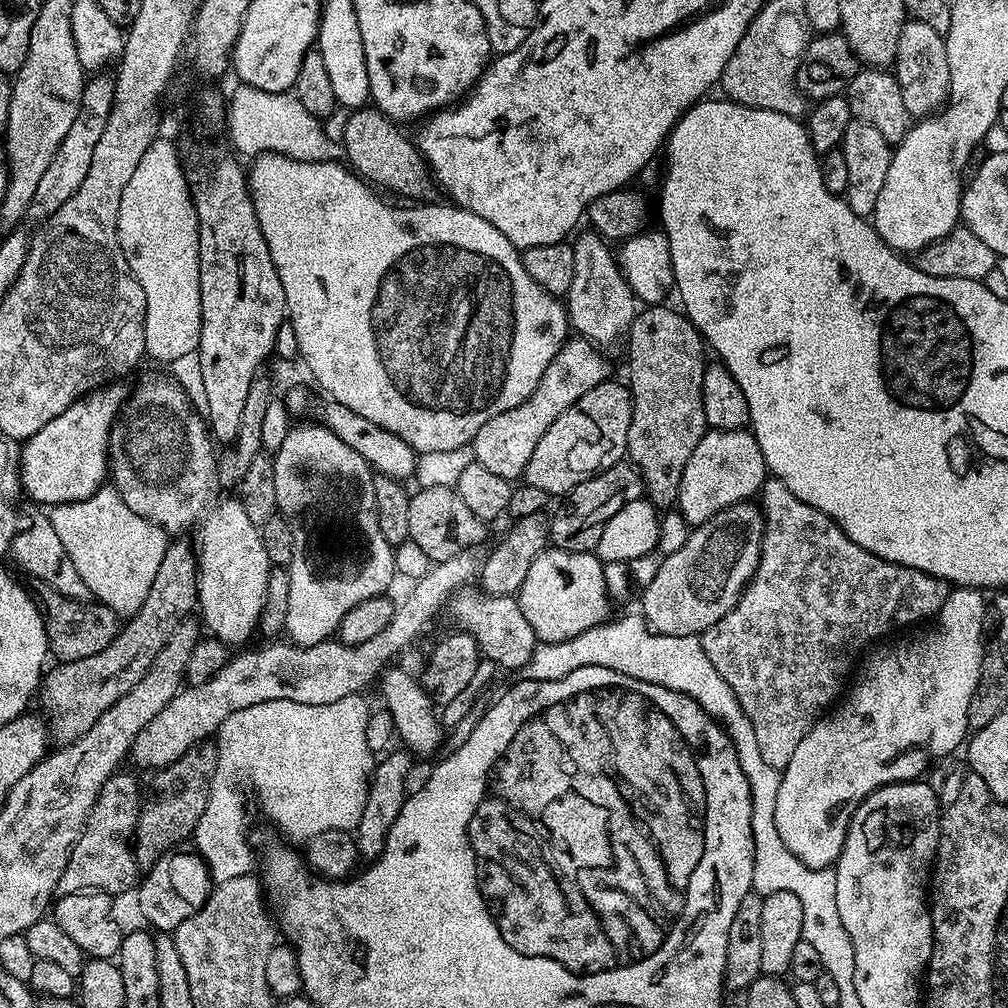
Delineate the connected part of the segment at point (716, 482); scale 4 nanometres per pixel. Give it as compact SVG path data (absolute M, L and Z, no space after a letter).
M744 428L738 431L705 431L683 468L676 503L677 511L688 525L696 527L731 505L753 499L763 488L767 478L765 458L751 431Z

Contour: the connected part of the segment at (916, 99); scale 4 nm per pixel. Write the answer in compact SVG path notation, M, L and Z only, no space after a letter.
M909 19L898 38L898 54L894 65L898 86L902 86L902 102L909 117L923 118L945 107L950 90L950 62L946 58L944 36L926 26L926 22Z

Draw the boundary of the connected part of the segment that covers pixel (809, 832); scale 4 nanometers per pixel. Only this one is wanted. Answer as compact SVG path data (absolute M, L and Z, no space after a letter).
M956 588L949 593L946 602L942 602L942 610L938 610L938 614L934 617L934 622L929 623L925 627L929 627L925 632L920 632L917 636L908 636L905 640L889 639L887 642L884 642L889 642L889 644L881 643L879 646L876 646L881 646L881 648L873 647L859 661L858 667L854 672L856 685L852 689L850 689L851 687L847 689L847 692L849 691L848 697L846 697L846 692L843 699L827 715L816 721L816 725L806 734L806 738L802 738L802 742L798 742L798 750L794 750L794 758L790 758L788 765L780 772L778 798L774 798L774 826L778 826L778 834L781 836L782 842L786 842L786 850L790 850L790 854L794 854L794 858L798 858L802 863L811 868L833 867L836 859L842 854L842 846L846 842L846 834L852 821L852 815L856 813L860 803L869 794L876 791L877 788L885 788L887 784L902 784L923 777L926 772L924 767L931 762L932 756L948 756L960 743L960 747L965 743L966 737L970 732L968 726L970 698L974 694L974 686L978 686L980 663L986 651L986 645L983 644L984 596L985 593L979 588Z

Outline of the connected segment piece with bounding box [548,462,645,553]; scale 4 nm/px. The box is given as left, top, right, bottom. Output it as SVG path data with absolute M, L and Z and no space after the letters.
M628 462L610 466L605 472L597 472L586 482L574 486L574 490L564 493L556 513L548 520L548 539L551 547L567 552L595 553L602 526L622 510L626 502L634 502L645 495L644 480L640 469Z

